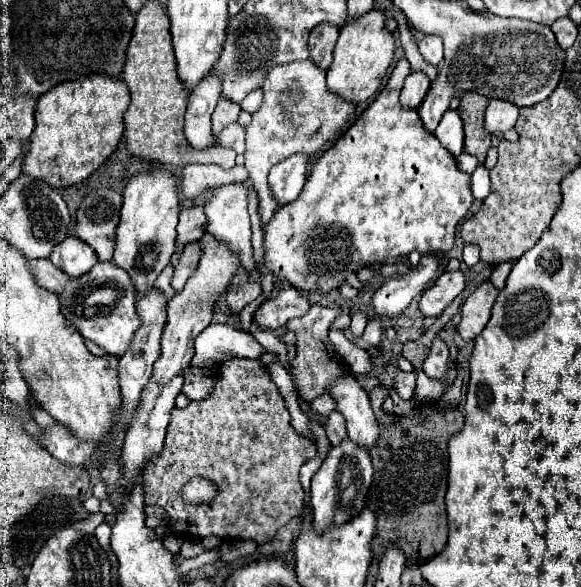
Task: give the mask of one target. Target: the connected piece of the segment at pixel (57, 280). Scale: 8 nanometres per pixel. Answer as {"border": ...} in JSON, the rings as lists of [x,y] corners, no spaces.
{"border":[[[48,258],[44,260],[30,260],[30,270],[34,272],[34,278],[38,280],[38,286],[60,294],[64,284],[70,280],[70,276],[66,276],[62,270],[58,270]]]}

